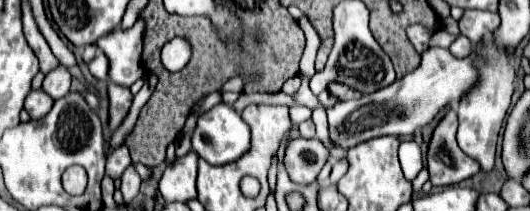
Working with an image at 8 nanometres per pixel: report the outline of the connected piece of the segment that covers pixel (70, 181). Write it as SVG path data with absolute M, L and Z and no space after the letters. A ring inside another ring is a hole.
M73 165L63 173L63 189L67 193L83 193L87 187L87 173L81 165Z

